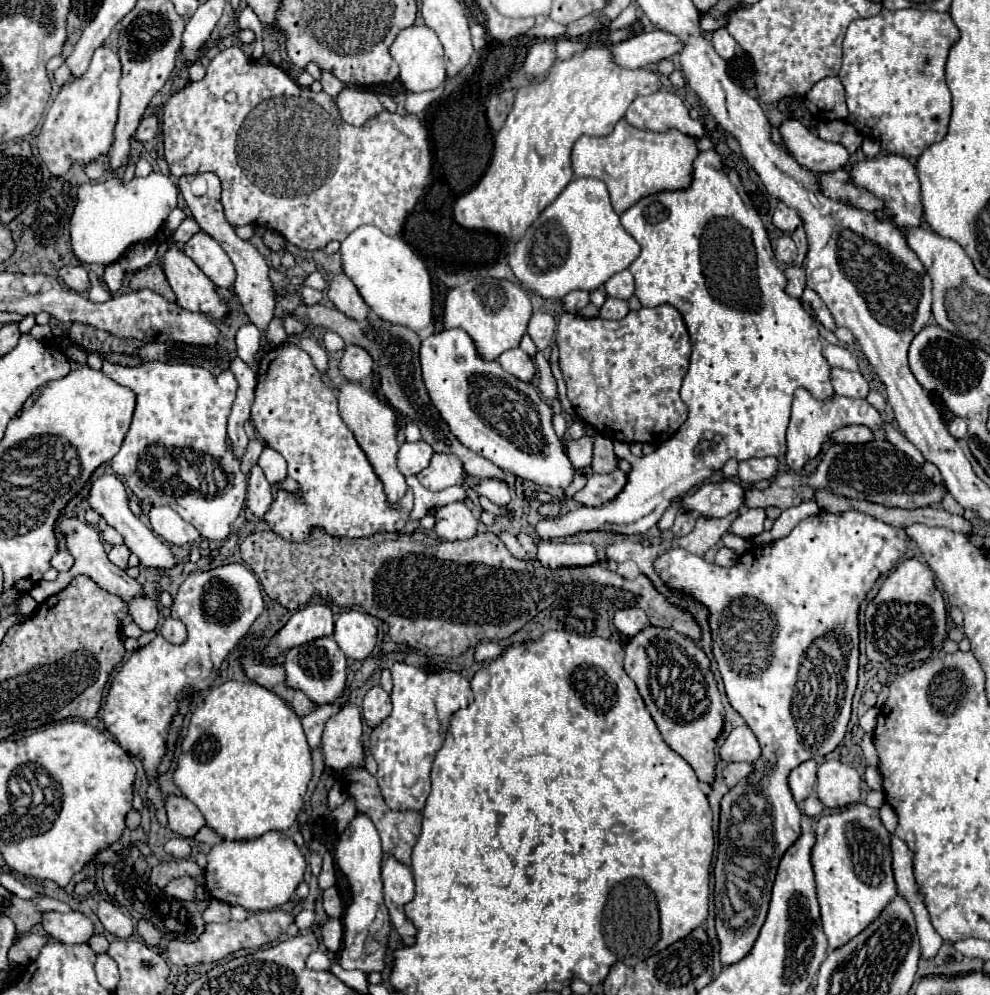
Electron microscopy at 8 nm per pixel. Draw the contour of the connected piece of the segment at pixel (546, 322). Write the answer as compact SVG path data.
M534 312L528 324L528 336L536 344L538 350L544 350L556 334L556 320L546 312Z

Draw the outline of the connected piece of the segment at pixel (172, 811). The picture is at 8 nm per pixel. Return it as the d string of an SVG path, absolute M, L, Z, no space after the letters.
M170 794L166 798L166 812L170 828L184 838L192 838L202 826L206 826L200 810L184 796Z

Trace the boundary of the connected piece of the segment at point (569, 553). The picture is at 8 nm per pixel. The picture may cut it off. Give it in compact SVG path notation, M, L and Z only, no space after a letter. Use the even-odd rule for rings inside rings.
M540 542L538 560L542 566L560 568L560 566L590 566L598 562L596 548L592 544L574 544L574 542Z

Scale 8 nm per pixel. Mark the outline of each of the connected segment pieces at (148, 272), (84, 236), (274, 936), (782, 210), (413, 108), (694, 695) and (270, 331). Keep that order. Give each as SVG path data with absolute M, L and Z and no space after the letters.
M154 260L152 264L148 264L146 268L134 272L130 276L130 288L132 290L142 290L142 288L150 288L154 292L158 292L160 296L164 296L168 302L174 302L176 296L172 294L172 288L168 286L168 280L164 278L164 272L162 272L162 266L158 260Z
M152 172L146 178L132 178L130 182L122 184L122 180L112 178L106 182L88 182L80 186L78 190L78 204L70 220L70 236L72 236L72 250L84 264L112 264L116 262L132 244L152 240L162 222L168 218L168 214L176 208L176 196L178 188L172 182L170 176L164 176L162 172Z
M264 910L264 912L254 912L242 922L226 922L226 924L206 924L206 930L194 940L194 942L182 942L178 938L168 942L168 960L178 966L194 966L200 962L218 962L226 956L230 956L236 950L246 950L246 948L260 948L266 946L268 942L278 940L286 928L294 922L294 916L282 910Z
M778 202L772 224L776 228L780 228L782 232L794 232L802 222L800 222L800 216L792 208L786 208L784 202Z
M442 88L420 92L420 94L408 94L408 98L406 98L406 110L408 110L408 114L420 114L440 94L442 94Z
M648 624L628 640L624 670L638 686L664 742L692 766L702 782L710 784L716 766L714 746L724 726L724 706L706 652L674 628Z
M276 316L270 320L268 328L266 328L266 340L274 346L280 346L286 340L286 330L284 330L284 318Z

